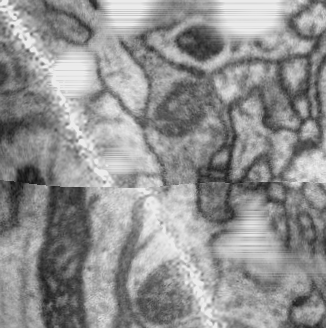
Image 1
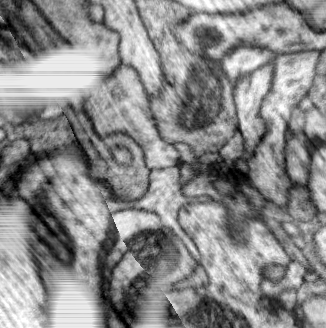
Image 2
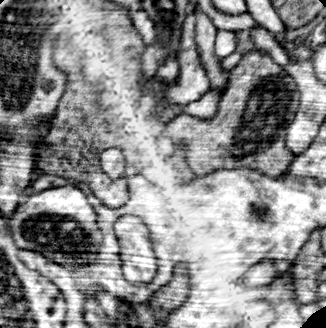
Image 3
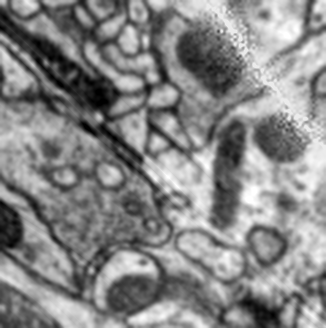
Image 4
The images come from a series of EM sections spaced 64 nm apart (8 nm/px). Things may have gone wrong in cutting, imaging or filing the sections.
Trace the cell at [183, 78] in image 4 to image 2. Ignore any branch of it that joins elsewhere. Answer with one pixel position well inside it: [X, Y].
[204, 115]

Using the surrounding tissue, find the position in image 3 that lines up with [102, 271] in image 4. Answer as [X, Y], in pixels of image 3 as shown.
[42, 195]

